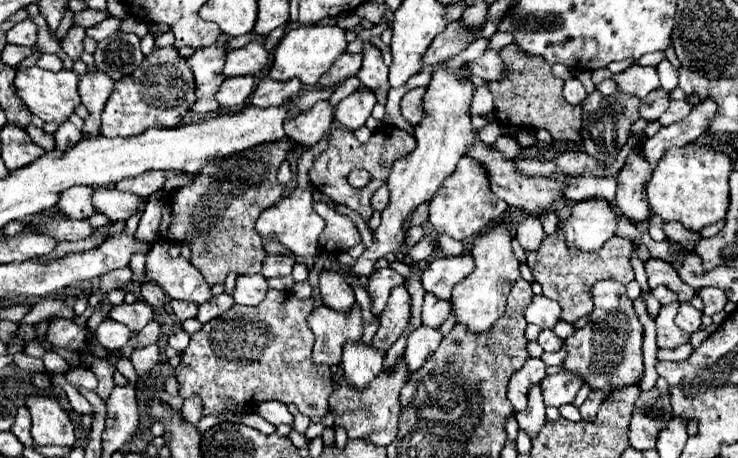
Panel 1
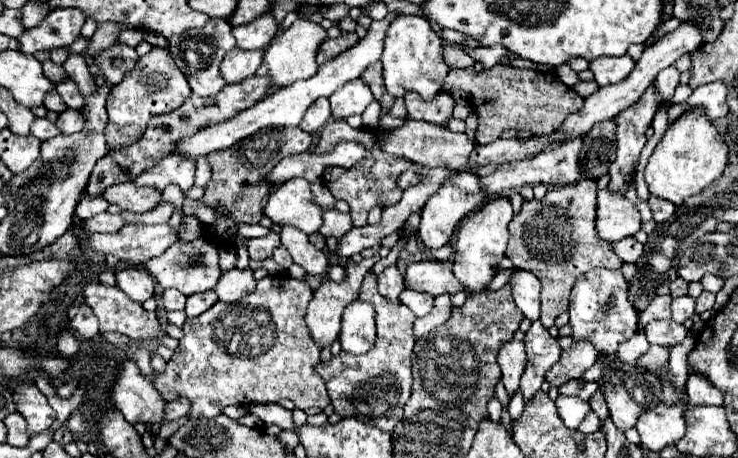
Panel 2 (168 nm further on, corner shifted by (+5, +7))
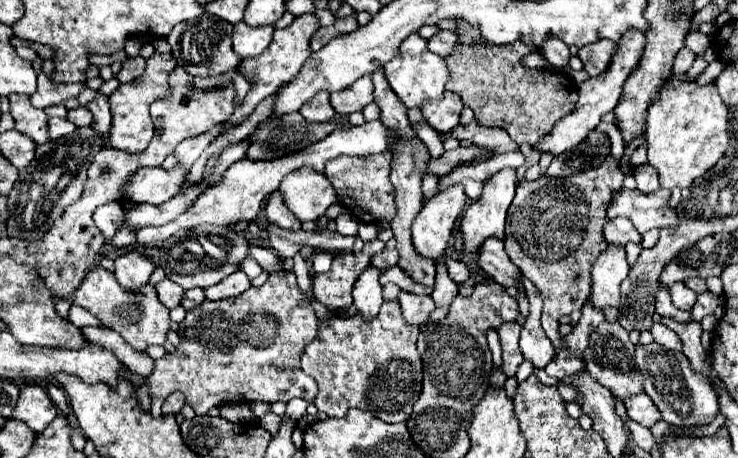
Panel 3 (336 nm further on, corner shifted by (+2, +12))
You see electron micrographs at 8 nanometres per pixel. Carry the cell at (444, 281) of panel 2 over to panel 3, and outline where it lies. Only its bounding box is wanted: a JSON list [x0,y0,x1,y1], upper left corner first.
[381,266,431,294]

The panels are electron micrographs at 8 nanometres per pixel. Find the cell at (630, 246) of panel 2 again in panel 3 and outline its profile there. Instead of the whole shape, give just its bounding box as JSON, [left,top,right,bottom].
[603,218,641,246]

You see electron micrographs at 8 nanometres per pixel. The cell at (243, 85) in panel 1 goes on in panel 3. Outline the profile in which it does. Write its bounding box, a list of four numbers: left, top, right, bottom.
[233,20,273,58]

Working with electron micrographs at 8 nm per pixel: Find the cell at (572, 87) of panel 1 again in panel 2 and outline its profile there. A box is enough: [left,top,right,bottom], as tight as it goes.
[556,63,578,87]

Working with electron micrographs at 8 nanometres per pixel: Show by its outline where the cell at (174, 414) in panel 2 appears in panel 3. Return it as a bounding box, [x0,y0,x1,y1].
[163,392,185,414]

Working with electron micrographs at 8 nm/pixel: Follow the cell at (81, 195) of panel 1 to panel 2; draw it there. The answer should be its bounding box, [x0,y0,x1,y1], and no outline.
[74,191,108,219]

